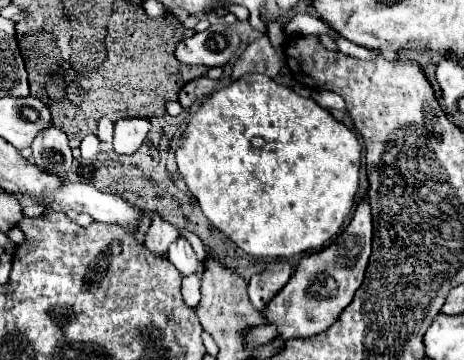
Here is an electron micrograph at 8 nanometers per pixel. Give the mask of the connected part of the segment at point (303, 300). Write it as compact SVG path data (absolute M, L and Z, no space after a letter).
M361 200L349 226L339 234L337 240L333 240L325 250L301 258L299 266L293 272L293 278L277 294L277 298L273 298L273 302L263 310L265 318L277 324L279 338L289 340L313 336L317 332L327 330L339 318L341 310L353 300L355 290L363 282L363 274L371 254L371 234L373 234L371 208L365 200Z

